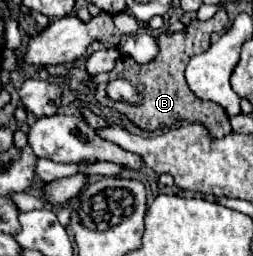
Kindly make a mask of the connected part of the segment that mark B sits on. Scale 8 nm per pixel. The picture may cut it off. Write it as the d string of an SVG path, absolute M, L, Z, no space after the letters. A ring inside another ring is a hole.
M192 20L184 30L168 36L168 34L160 34L158 36L158 46L160 52L156 56L156 60L148 62L148 64L138 64L128 56L122 56L112 72L104 72L94 76L96 80L96 92L94 98L98 104L114 108L122 114L126 114L138 128L148 130L148 132L156 132L160 126L174 126L178 122L196 122L196 124L204 124L204 128L208 128L208 134L212 136L212 140L224 138L226 134L230 134L230 122L228 122L228 114L224 112L224 108L216 102L210 100L200 100L194 92L190 92L190 88L186 86L184 80L184 68L188 64L188 60L194 54L206 52L210 48L210 34L214 32L214 26L210 22L200 22L200 20ZM114 78L124 78L128 82L132 82L132 86L136 86L136 90L144 96L144 102L140 106L132 106L128 102L114 102L106 96L106 84Z

